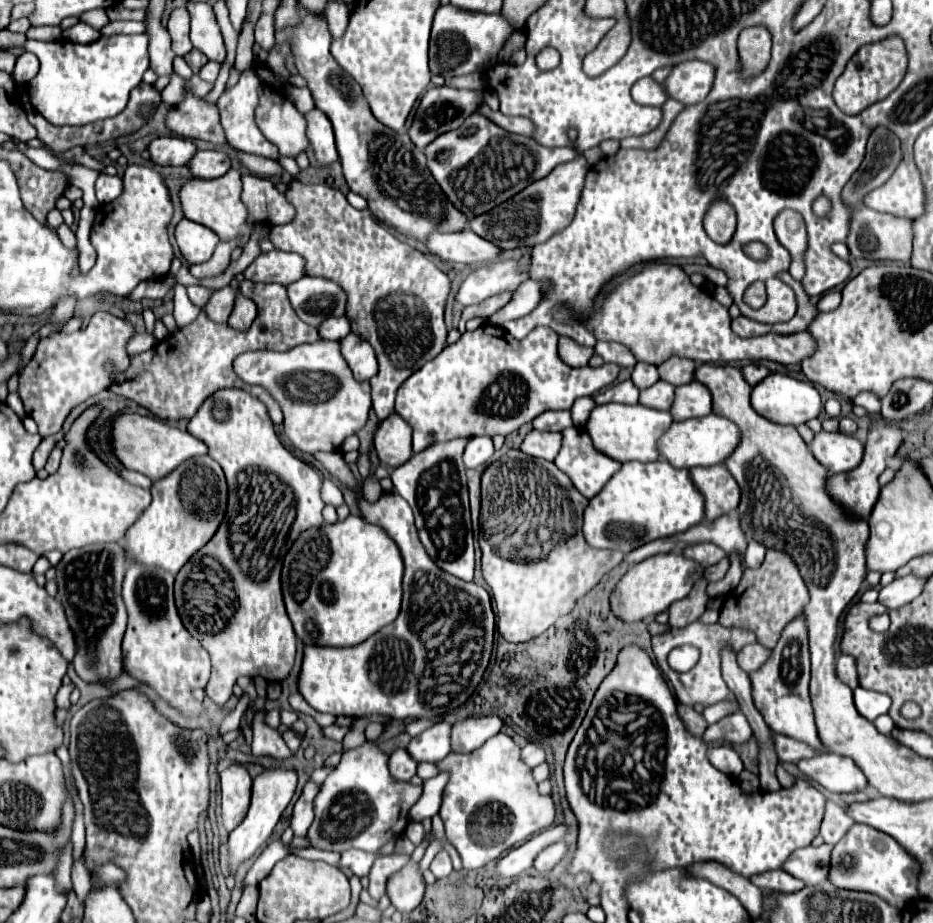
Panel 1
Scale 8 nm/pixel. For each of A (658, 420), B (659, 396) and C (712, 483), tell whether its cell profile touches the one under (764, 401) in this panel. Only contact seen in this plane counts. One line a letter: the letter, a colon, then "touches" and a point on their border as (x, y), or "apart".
A: apart
B: apart
C: apart

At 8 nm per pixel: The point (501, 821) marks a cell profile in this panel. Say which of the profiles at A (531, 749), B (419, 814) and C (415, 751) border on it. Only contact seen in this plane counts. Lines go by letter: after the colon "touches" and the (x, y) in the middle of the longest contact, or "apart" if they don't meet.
A: touches (521, 759)
B: touches (443, 788)
C: touches (444, 757)

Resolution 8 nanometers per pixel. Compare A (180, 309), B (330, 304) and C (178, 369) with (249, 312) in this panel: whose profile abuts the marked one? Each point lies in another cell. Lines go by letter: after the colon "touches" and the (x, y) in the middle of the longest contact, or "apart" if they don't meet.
A: apart
B: apart
C: touches (253, 320)

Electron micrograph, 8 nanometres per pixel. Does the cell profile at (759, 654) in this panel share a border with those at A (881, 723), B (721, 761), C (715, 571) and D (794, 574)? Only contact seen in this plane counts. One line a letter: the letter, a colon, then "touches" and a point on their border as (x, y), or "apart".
A: apart
B: apart
C: apart
D: touches (764, 646)

